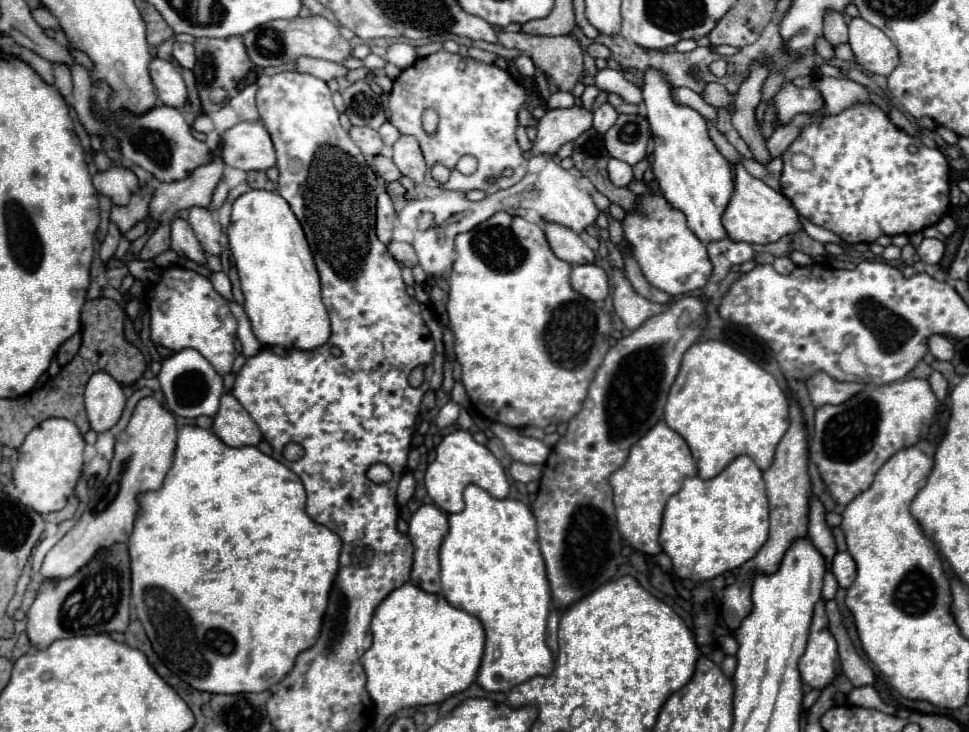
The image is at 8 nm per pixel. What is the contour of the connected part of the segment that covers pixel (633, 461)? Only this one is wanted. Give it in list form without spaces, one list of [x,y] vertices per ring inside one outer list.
[[[664,420],[652,426],[652,430],[648,430],[636,444],[632,444],[624,466],[610,476],[620,536],[648,556],[660,554],[662,548],[658,544],[658,534],[664,506],[668,498],[680,490],[682,480],[686,476],[696,476],[696,472],[696,462],[684,438],[668,428]]]

